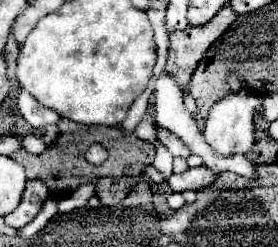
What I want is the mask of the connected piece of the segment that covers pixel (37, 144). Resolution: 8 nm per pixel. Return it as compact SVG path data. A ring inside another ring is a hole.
M24 136L22 140L24 140L24 148L26 148L26 150L34 150L36 154L40 154L40 152L44 152L44 150L48 148L48 146L44 144L44 140L38 138L38 136Z

